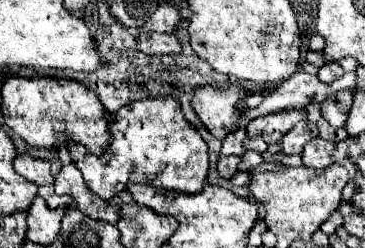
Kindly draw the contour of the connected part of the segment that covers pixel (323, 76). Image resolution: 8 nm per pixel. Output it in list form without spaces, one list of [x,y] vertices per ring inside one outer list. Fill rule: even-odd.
[[[327,63],[327,65],[323,65],[323,67],[319,69],[319,73],[317,73],[317,77],[319,77],[323,83],[333,83],[333,81],[339,79],[341,75],[343,75],[343,69],[339,67],[339,63],[335,63],[335,65]]]

